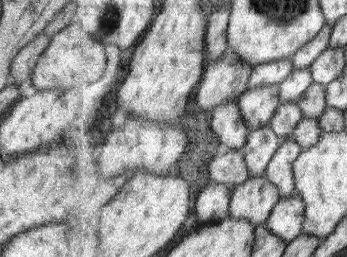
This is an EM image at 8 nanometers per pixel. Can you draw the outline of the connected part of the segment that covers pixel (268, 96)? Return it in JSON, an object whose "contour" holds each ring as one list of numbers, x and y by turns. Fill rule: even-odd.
{"contour":[[269,85,263,88,249,88,239,99,243,114,252,130,269,125,279,108,284,104,281,98,282,85]]}

